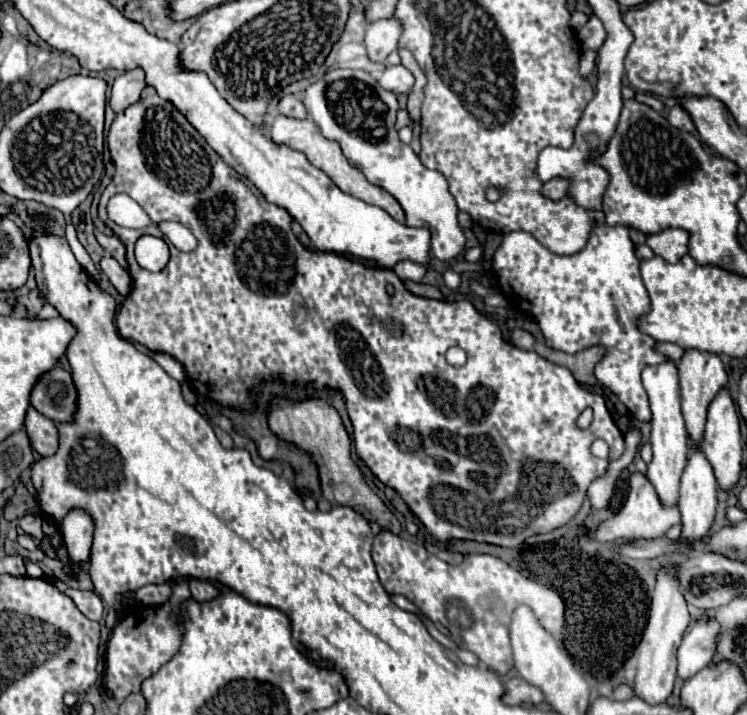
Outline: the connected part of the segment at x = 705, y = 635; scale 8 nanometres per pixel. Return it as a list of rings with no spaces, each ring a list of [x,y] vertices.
[[[714,620],[696,622],[686,634],[678,648],[678,676],[682,680],[692,678],[696,672],[706,668],[716,648],[718,624]]]

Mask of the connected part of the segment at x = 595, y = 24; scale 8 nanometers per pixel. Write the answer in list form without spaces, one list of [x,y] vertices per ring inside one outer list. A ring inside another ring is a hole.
[[[592,16],[592,18],[588,20],[588,24],[580,28],[578,40],[580,40],[580,44],[582,44],[584,50],[586,50],[586,48],[588,48],[588,50],[598,50],[598,48],[604,44],[604,40],[606,40],[606,30],[604,30],[602,22],[600,22],[596,16]]]

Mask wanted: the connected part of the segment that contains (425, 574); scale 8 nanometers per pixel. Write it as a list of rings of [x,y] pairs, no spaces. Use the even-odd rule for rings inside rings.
[[[382,530],[372,544],[372,560],[386,592],[406,596],[442,634],[452,638],[460,648],[474,652],[486,668],[498,674],[506,674],[512,668],[508,624],[516,604],[528,604],[536,612],[540,624],[550,626],[552,634],[558,634],[564,626],[564,602],[560,594],[524,576],[500,558],[468,554],[454,566],[428,554],[424,546],[404,540],[390,530]],[[486,598],[496,598],[496,610],[488,606]]]

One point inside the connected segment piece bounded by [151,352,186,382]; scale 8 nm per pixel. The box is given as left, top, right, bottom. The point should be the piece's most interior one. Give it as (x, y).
(172, 367)

